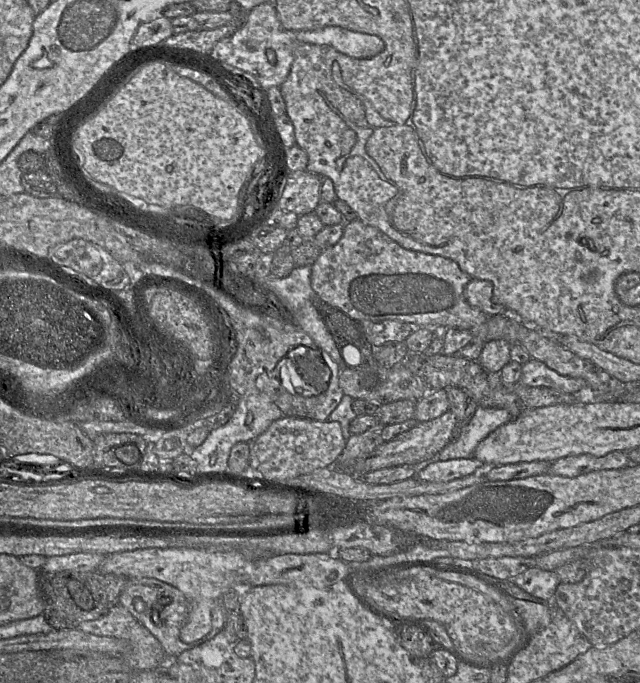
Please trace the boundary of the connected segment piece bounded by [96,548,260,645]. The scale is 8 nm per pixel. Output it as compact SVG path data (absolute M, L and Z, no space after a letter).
M145 548L107 555L96 571L133 578L154 578L179 589L187 598L190 611L180 631L180 641L185 644L202 644L211 630L211 611L216 600L230 589L244 587L244 567L260 557L247 557L240 551L214 552L192 548Z

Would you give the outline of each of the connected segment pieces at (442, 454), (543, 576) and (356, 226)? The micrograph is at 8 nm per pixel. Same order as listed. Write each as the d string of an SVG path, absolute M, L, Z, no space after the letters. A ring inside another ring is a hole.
M478 406L473 417L462 429L456 425L456 436L437 454L438 461L471 458L478 444L495 429L511 420L510 413L501 408L484 408Z
M531 568L513 578L513 582L533 597L547 603L554 602L554 595L560 579L555 571Z
M359 219L346 222L341 239L321 253L311 271L316 295L351 319L398 320L431 329L478 328L491 317L467 302L465 287L471 279L455 261L405 249Z

